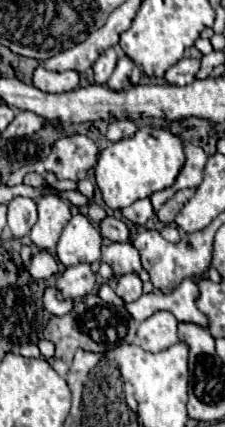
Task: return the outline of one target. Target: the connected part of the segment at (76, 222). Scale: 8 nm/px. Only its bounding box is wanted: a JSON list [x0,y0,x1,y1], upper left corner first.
[56,213,102,267]

